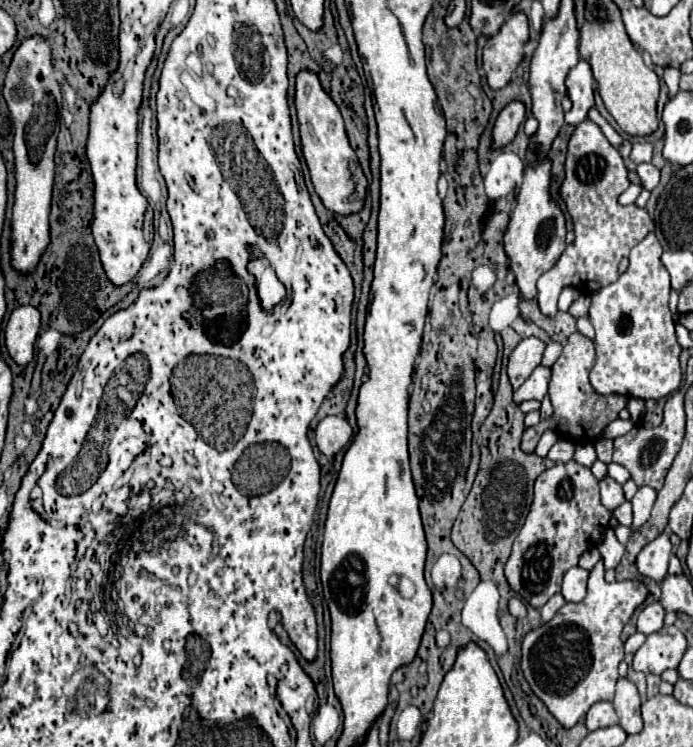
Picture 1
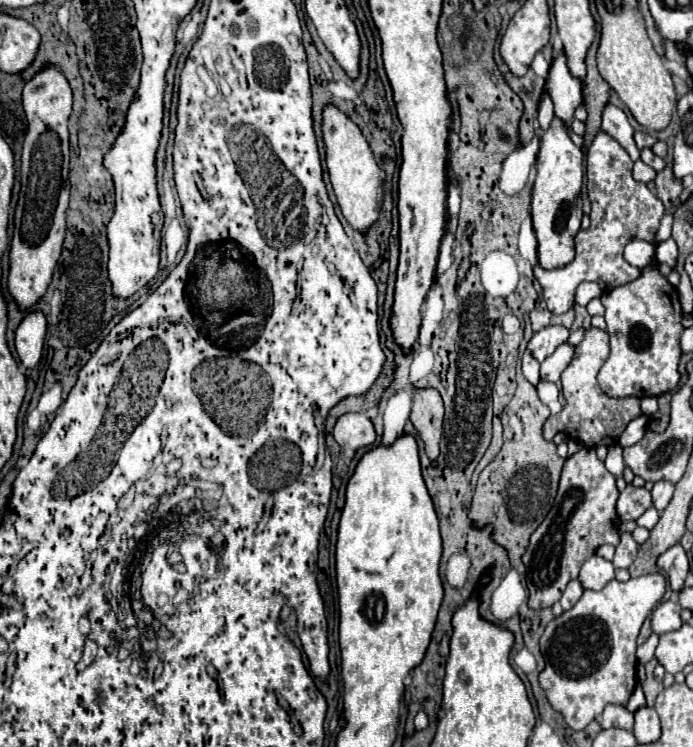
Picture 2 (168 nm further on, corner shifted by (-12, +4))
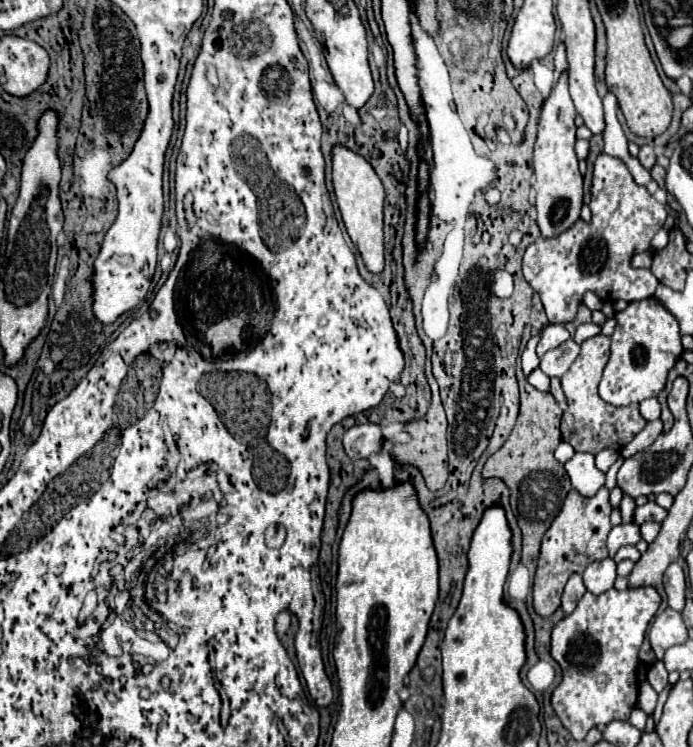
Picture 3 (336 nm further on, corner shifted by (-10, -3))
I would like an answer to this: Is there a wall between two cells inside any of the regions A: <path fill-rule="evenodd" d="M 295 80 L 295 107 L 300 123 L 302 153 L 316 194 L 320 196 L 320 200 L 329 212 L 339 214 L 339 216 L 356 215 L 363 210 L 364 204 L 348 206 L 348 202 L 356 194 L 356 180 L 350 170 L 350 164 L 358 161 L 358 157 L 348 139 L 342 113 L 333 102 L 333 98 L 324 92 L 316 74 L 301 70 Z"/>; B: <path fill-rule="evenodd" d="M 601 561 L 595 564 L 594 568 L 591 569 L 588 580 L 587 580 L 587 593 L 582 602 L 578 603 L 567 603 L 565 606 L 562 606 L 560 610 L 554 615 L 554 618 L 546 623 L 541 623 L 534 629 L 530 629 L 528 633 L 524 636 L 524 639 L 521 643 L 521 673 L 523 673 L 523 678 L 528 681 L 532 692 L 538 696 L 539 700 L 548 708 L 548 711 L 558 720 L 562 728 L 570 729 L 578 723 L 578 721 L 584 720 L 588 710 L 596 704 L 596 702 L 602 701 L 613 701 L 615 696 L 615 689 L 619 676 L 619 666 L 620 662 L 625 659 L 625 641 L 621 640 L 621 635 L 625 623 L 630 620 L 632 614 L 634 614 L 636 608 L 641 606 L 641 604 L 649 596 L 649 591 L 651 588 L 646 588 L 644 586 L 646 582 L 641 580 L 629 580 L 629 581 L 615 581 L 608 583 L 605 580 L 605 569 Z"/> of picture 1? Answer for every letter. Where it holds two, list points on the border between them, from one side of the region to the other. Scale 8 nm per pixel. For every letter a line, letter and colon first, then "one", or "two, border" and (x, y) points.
A: one
B: one

